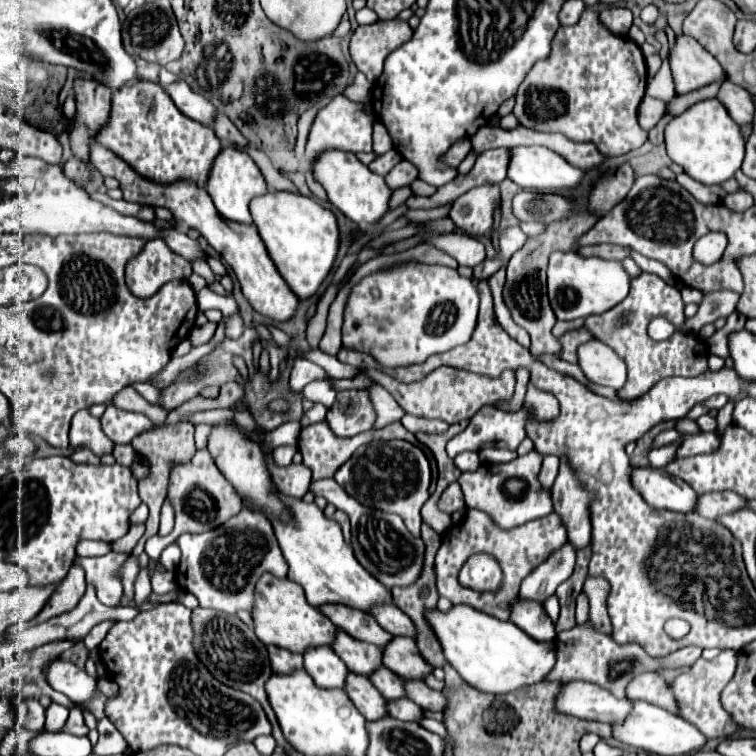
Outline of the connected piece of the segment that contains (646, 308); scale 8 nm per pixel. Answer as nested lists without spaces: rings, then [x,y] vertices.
[[[642,272],[640,276],[630,280],[630,292],[620,304],[616,304],[612,310],[604,314],[590,316],[584,320],[584,328],[596,340],[610,346],[624,360],[628,378],[626,378],[626,384],[618,392],[624,400],[636,400],[638,396],[644,396],[662,378],[668,378],[668,376],[690,378],[708,370],[708,364],[706,364],[708,348],[698,336],[674,332],[668,340],[662,340],[662,342],[654,342],[648,336],[646,328],[650,320],[656,316],[664,316],[676,328],[680,328],[684,322],[684,302],[678,288],[668,286],[664,280],[660,280],[654,274]]]

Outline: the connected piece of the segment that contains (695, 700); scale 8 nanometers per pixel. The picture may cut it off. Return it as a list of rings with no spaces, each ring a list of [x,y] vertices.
[[[724,650],[714,660],[704,660],[704,658],[696,660],[696,664],[688,672],[680,674],[672,682],[672,690],[678,700],[682,718],[694,724],[708,738],[726,738],[738,730],[738,726],[730,720],[730,714],[726,714],[726,710],[720,704],[720,692],[734,676],[734,668],[736,668],[736,654],[732,650]]]

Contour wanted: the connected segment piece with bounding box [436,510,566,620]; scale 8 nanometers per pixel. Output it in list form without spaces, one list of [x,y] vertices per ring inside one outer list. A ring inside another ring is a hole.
[[[468,510],[466,518],[458,524],[450,526],[448,532],[442,534],[442,538],[444,538],[444,542],[436,554],[436,576],[438,576],[440,596],[446,596],[452,604],[468,604],[468,606],[474,606],[480,612],[486,612],[498,620],[508,620],[510,608],[518,598],[520,582],[536,566],[546,562],[552,552],[556,552],[558,548],[562,548],[566,544],[566,528],[562,528],[562,522],[558,520],[558,516],[550,514],[546,518],[526,522],[518,528],[512,528],[510,532],[500,532],[498,528],[494,528],[494,522],[484,512]],[[480,552],[494,556],[502,568],[504,578],[496,592],[476,592],[476,590],[464,588],[458,582],[458,572],[464,566],[464,562],[472,554],[480,554]]]

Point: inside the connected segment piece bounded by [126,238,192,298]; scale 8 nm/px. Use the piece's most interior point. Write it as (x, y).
(156, 263)

